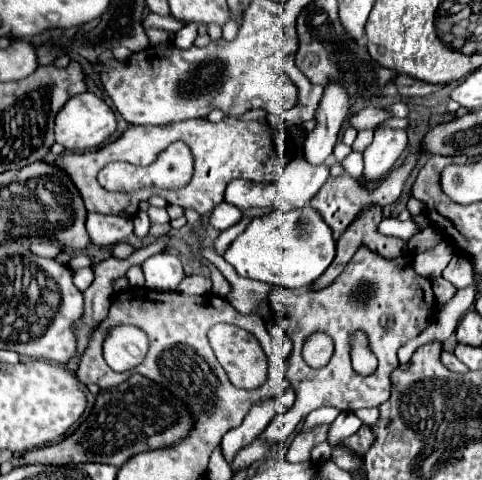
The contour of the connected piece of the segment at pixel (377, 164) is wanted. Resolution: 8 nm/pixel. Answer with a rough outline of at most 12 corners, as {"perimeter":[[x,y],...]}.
{"perimeter":[[376,130],[362,178],[380,180],[406,148],[404,130]]}

